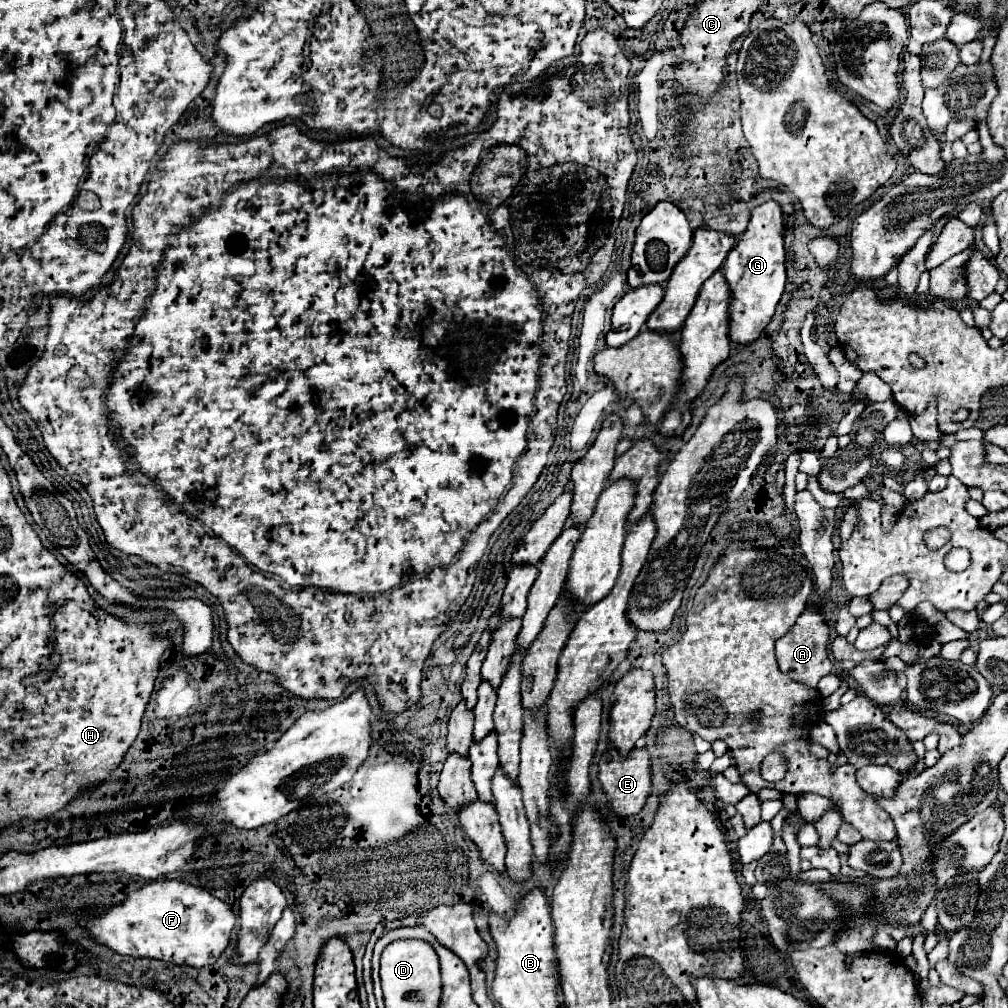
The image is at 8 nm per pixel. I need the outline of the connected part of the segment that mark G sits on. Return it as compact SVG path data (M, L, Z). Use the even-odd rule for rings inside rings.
M765 202L751 210L747 230L723 262L723 276L731 288L729 338L737 344L749 344L769 324L775 306L785 288L785 248L783 248L783 212L777 202Z

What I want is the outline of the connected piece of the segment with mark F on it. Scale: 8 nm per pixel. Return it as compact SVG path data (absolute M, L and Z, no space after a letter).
M155 880L145 884L141 890L131 892L121 906L89 920L87 930L97 942L119 954L135 958L147 956L203 968L215 964L229 946L233 926L235 912L227 902L179 880Z

